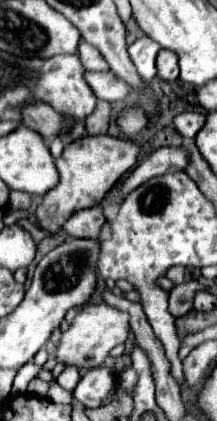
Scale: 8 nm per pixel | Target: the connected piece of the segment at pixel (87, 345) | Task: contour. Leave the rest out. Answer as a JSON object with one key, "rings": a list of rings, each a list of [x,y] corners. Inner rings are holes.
{"rings":[[[106,302],[102,304],[88,304],[84,310],[80,310],[70,324],[70,328],[62,334],[62,342],[56,348],[54,358],[66,366],[76,366],[76,368],[96,368],[104,362],[108,352],[116,344],[124,344],[130,332],[130,316],[124,310],[118,310],[114,306],[108,306]]]}

